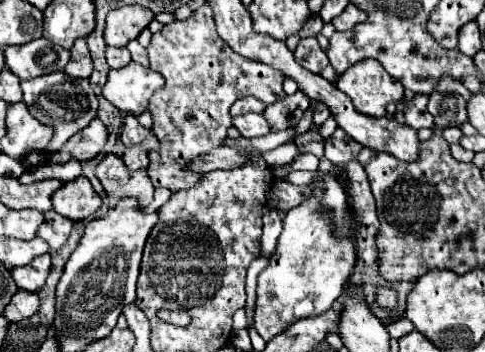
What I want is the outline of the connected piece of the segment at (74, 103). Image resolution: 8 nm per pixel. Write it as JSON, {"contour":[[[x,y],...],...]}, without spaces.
{"contour":[[[55,72],[43,78],[21,82],[21,88],[23,88],[23,102],[27,104],[29,112],[37,120],[51,124],[55,128],[55,138],[45,152],[57,152],[75,132],[85,128],[97,116],[97,96],[91,90],[89,80],[85,78],[67,78],[65,72]]]}

